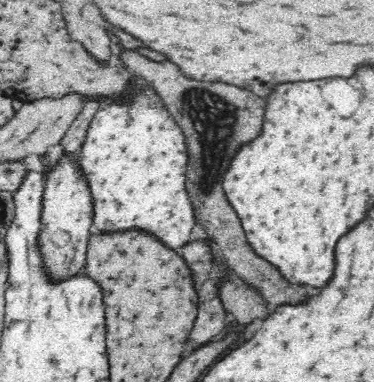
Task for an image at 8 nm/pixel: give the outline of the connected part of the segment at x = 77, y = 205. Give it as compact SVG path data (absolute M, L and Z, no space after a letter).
M67 157L70 161L64 161L55 166L54 170L45 179L43 192L42 211L40 214L41 228L36 242L38 258L41 260L41 272L48 283L59 285L80 275L86 268L87 246L92 231L93 203L90 198L90 189L86 186L86 179L78 172L78 165L73 157Z

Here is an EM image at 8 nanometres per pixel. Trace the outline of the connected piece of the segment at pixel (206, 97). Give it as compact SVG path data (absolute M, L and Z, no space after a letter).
M122 46L119 60L133 76L150 82L148 88L154 90L161 106L174 119L184 135L190 156L185 187L194 209L194 218L205 227L207 234L215 242L226 267L246 283L260 289L274 308L288 304L298 306L310 300L312 296L318 296L316 288L294 286L286 282L274 267L254 255L247 244L246 234L238 216L224 195L222 179L239 153L238 150L262 134L266 100L234 84L194 80L192 76L186 76L174 62L155 62L135 49Z

